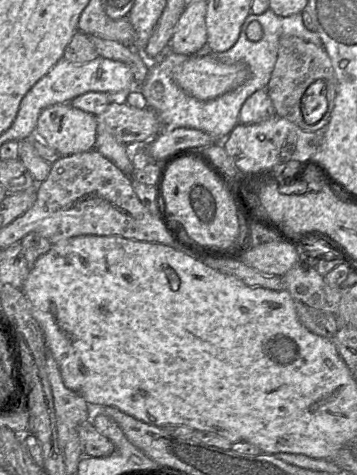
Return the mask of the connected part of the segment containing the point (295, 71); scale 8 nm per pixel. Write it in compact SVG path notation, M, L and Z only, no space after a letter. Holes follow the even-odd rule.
M282 36L279 40L279 48L278 48L278 55L277 60L272 70L270 80L266 87L266 91L269 95L270 100L272 101L273 107L275 109L276 116L284 118L300 129L307 131L307 132L314 132L314 133L321 133L322 130L326 127L329 122L330 115L334 109L335 98L337 94L337 78L335 75L335 71L331 62L330 57L328 56L327 52L323 48L323 46L315 45L311 42L307 42L299 37L296 36ZM316 80L325 80L327 84L327 99L328 99L328 108L323 116L323 118L317 122L316 124L310 125L304 121L302 112L301 112L301 98L306 91L306 89Z

